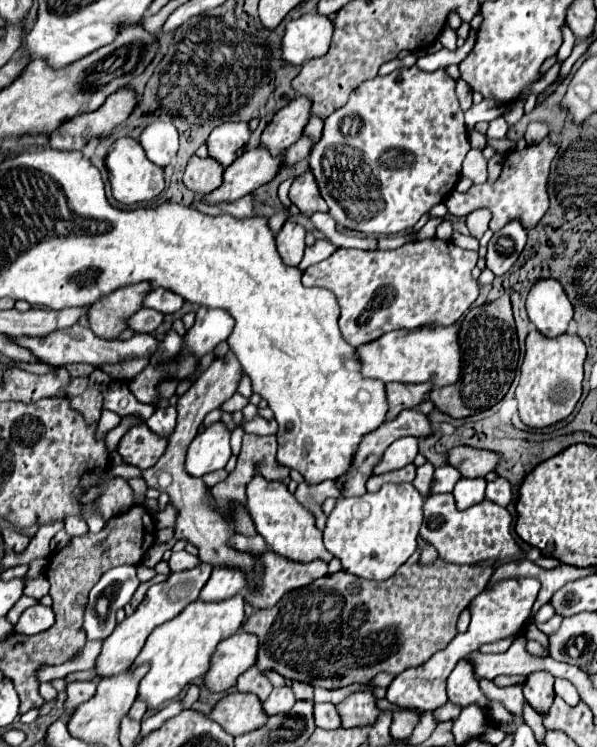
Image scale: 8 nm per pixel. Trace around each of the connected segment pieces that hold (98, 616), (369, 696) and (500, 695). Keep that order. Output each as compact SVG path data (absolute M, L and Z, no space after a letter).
M120 565L102 575L90 591L84 613L84 631L88 641L104 641L116 629L116 611L124 607L140 585L134 565Z
M372 683L360 691L350 693L344 701L336 705L336 711L342 719L342 729L352 729L352 727L366 727L374 725L378 715L382 713L376 707L376 695L372 691Z
M480 679L479 685L482 692L488 695L494 702L501 703L510 713L522 717L522 709L524 709L524 695L522 693L522 685L513 685L505 688L496 687L493 681Z

